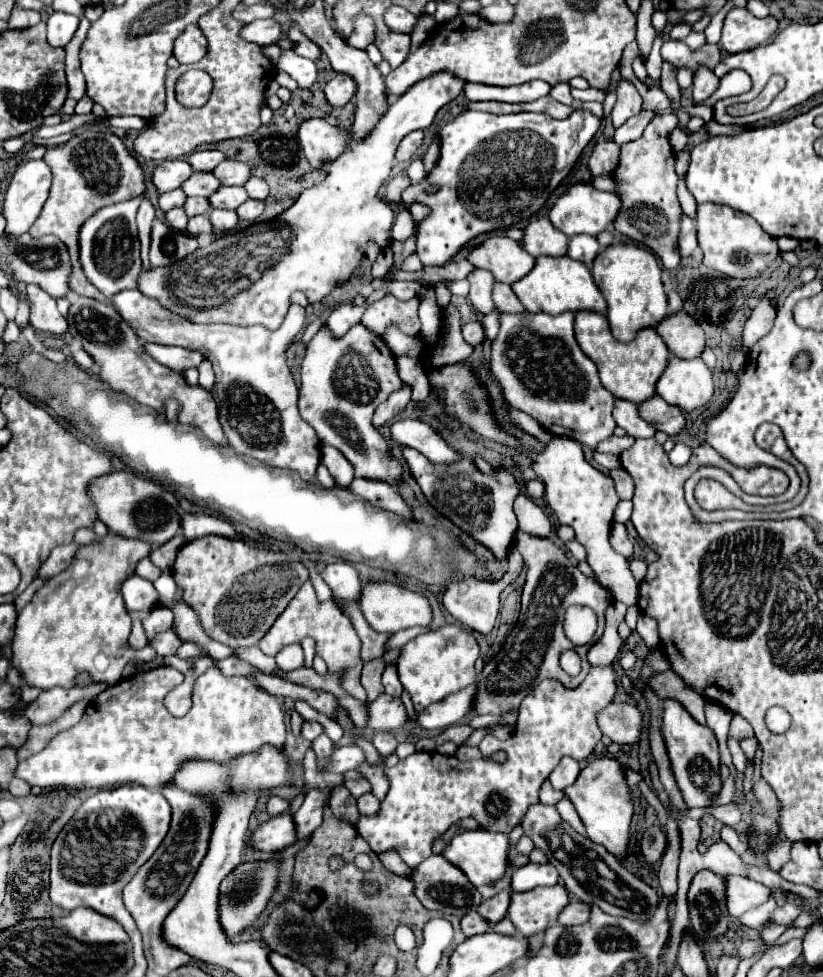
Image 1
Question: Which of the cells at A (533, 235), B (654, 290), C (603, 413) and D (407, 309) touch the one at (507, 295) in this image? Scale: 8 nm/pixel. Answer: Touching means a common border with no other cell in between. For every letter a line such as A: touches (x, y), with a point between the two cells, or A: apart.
A: apart
B: apart
C: touches (513, 313)
D: apart

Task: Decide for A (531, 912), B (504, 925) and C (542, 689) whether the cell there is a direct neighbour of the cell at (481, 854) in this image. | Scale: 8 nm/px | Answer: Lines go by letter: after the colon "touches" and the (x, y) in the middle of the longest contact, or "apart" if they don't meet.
A: apart
B: apart
C: touches (494, 831)

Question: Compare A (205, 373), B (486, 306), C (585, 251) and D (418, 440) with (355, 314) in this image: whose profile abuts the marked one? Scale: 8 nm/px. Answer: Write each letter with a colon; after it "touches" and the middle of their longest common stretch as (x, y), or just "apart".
A: apart
B: apart
C: apart
D: apart

